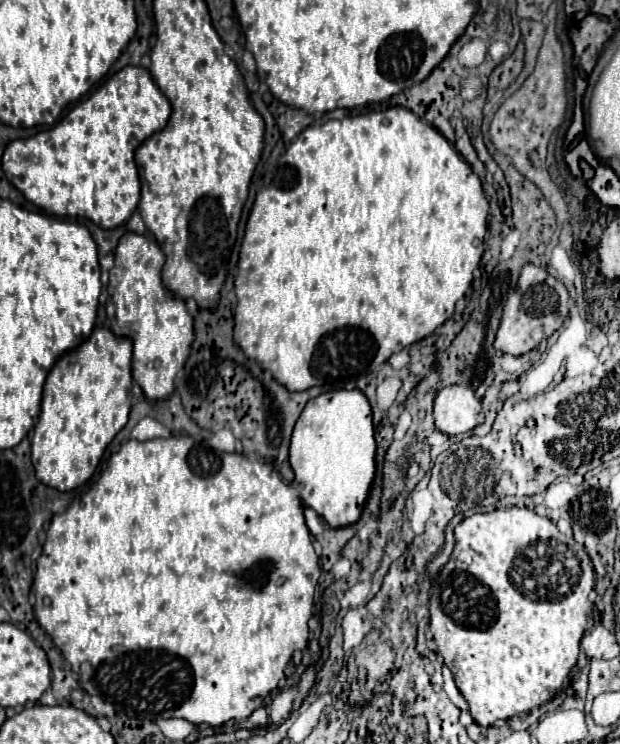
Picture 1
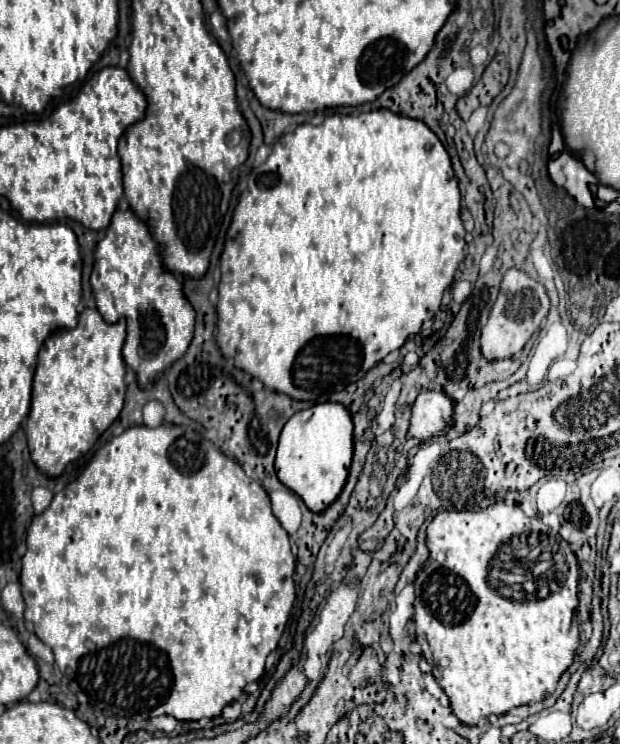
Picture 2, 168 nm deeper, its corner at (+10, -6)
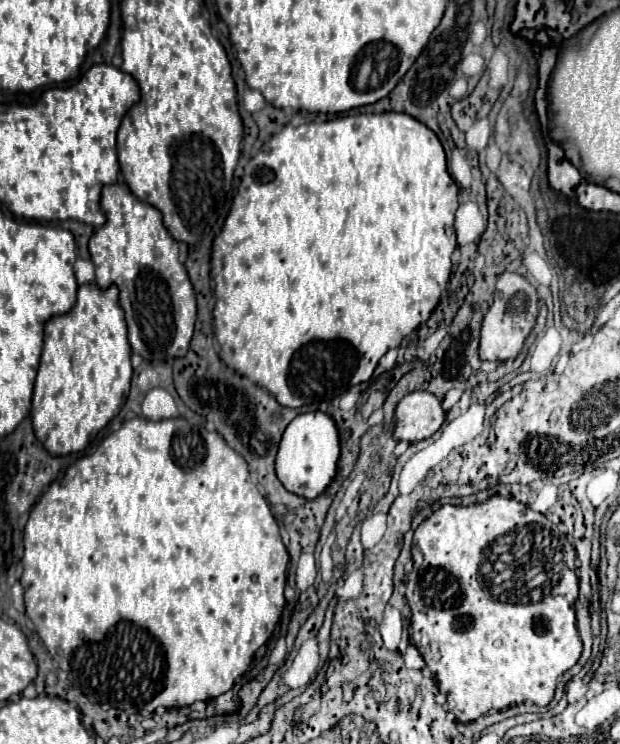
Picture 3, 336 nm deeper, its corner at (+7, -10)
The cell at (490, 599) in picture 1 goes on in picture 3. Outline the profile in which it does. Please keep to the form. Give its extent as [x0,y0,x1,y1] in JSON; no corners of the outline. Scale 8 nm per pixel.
[405,494,583,722]

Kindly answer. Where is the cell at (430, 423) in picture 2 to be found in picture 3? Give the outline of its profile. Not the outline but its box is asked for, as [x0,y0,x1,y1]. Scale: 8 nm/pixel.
[395,390,445,442]

